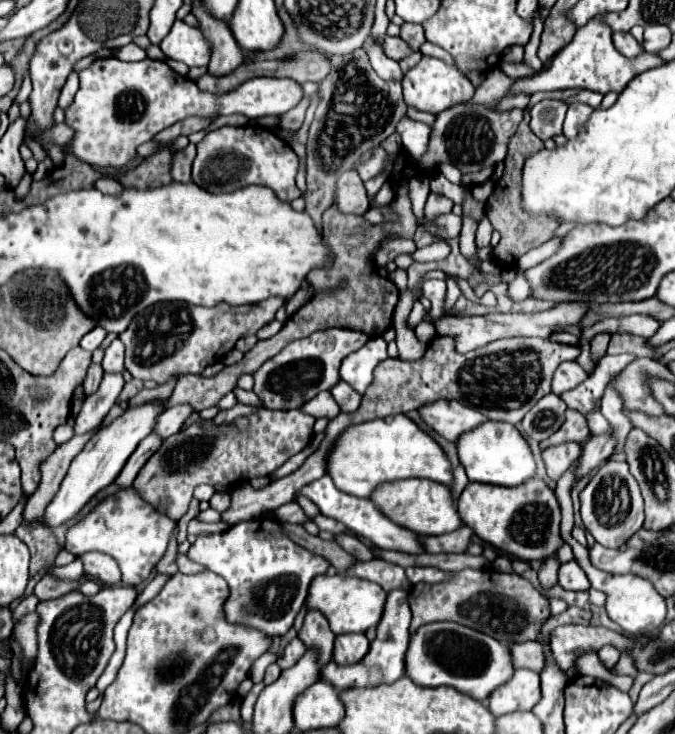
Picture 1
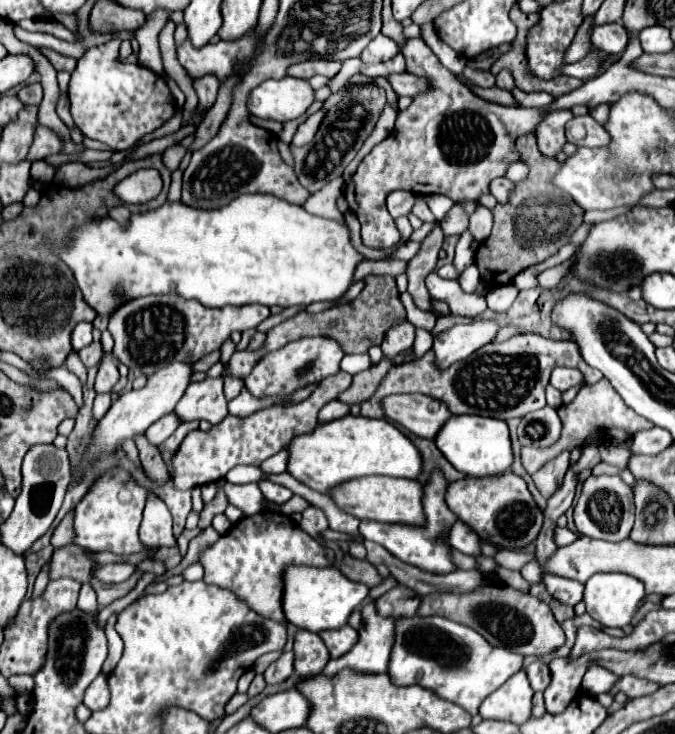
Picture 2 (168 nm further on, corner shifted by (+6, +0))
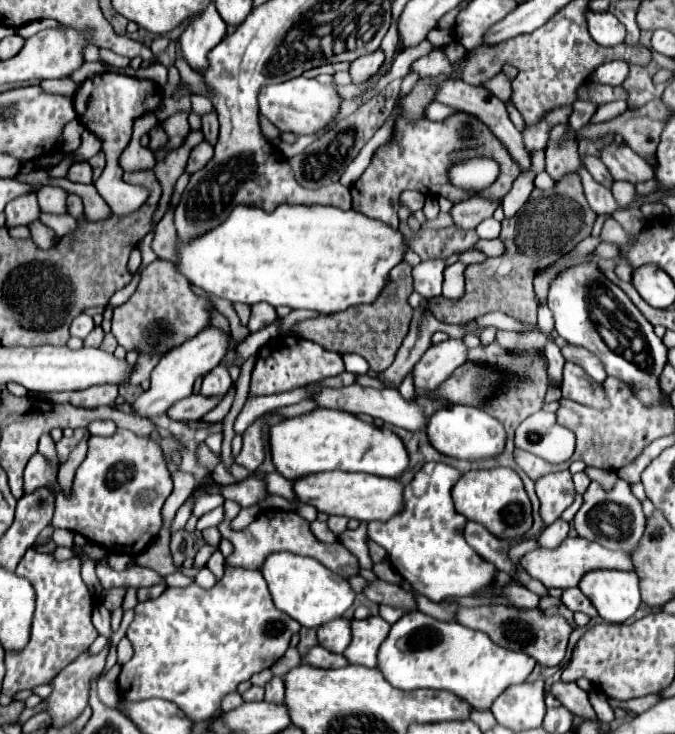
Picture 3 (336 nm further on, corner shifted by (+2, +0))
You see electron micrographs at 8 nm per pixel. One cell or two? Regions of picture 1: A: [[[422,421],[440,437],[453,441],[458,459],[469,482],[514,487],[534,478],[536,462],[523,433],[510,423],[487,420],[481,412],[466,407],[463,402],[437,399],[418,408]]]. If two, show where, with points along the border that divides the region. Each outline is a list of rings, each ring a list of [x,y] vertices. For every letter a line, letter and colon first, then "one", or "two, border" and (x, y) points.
A: two, border (487, 421), (481, 422), (477, 426), (462, 432), (456, 441)

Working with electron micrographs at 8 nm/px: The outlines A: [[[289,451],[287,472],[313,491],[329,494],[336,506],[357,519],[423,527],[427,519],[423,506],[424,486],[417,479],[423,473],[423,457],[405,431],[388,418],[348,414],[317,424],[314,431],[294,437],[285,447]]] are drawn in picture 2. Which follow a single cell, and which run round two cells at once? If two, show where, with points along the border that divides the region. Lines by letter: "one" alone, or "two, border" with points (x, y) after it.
A: two, border (416, 480), (389, 475), (367, 475), (343, 482), (336, 486), (329, 494)

